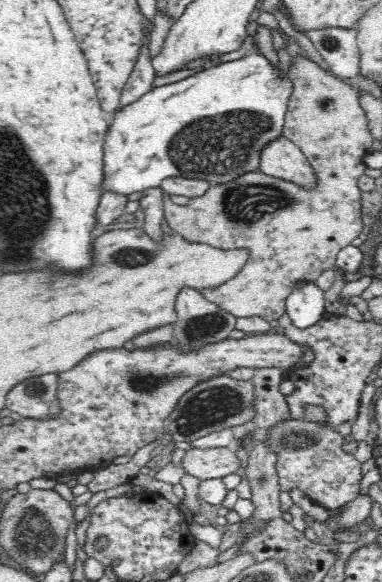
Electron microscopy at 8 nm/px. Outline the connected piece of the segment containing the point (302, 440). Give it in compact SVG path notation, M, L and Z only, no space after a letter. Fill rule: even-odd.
M284 419L269 426L265 444L276 455L274 468L279 491L289 492L298 488L328 510L352 500L360 491L361 462L354 454L348 455L340 449L345 440L338 429L304 419Z

